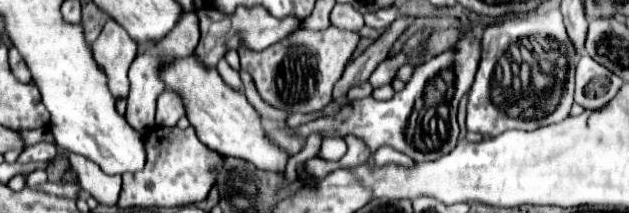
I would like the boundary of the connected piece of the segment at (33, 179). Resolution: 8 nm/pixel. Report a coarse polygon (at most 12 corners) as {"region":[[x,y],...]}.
{"region":[[46,170],[26,176],[26,188],[38,188],[48,182]]}

